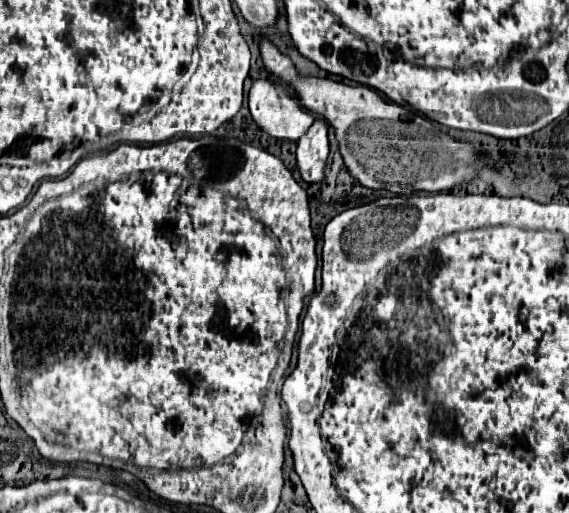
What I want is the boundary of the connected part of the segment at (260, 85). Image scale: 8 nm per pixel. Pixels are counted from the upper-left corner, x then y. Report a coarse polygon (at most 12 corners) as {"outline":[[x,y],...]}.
{"outline":[[255,80],[249,112],[277,140],[297,142],[313,114],[279,80]]}

